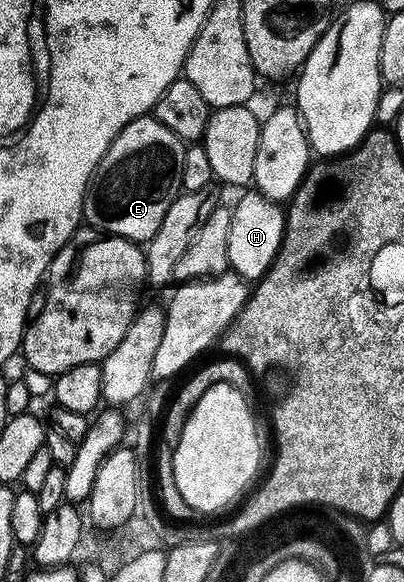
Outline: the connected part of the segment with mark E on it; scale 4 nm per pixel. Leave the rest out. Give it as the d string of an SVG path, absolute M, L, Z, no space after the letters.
M148 115L129 123L125 127L125 131L121 131L121 135L117 135L113 147L109 147L105 159L101 159L97 171L91 176L91 183L87 186L87 194L83 196L83 221L90 228L99 230L100 233L105 233L112 237L124 237L127 241L146 243L154 239L157 231L161 231L161 223L165 223L165 215L169 215L169 207L173 207L173 203L184 192L183 176L185 175L187 150L188 146L177 135L173 135L173 131L169 131L169 127L165 127L160 121L155 120L154 116Z

